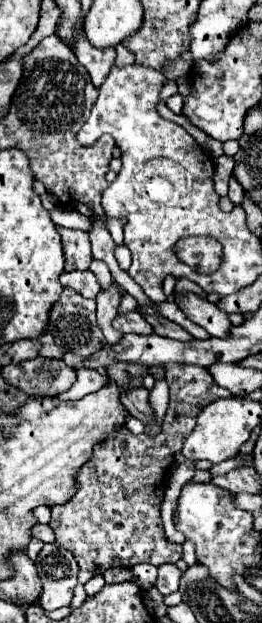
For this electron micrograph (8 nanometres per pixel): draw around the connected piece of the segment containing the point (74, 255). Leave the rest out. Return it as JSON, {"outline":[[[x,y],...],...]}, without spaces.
{"outline":[[[60,226],[56,230],[62,238],[62,248],[64,248],[64,258],[66,258],[64,272],[88,270],[88,266],[92,262],[88,234],[84,230],[68,230],[68,228],[60,228]]]}

